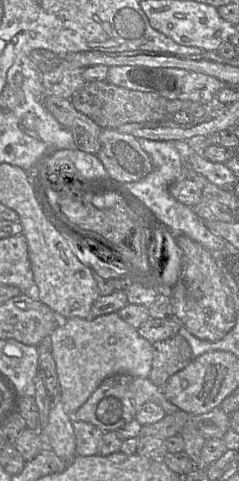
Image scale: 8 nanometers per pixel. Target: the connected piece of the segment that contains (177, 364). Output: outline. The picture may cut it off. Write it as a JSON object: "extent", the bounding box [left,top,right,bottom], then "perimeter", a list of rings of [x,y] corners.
{"extent":[149,334,193,388],"perimeter":[[[180,334],[152,343],[152,367],[149,380],[162,388],[170,376],[185,368],[193,359],[191,347]]]}

